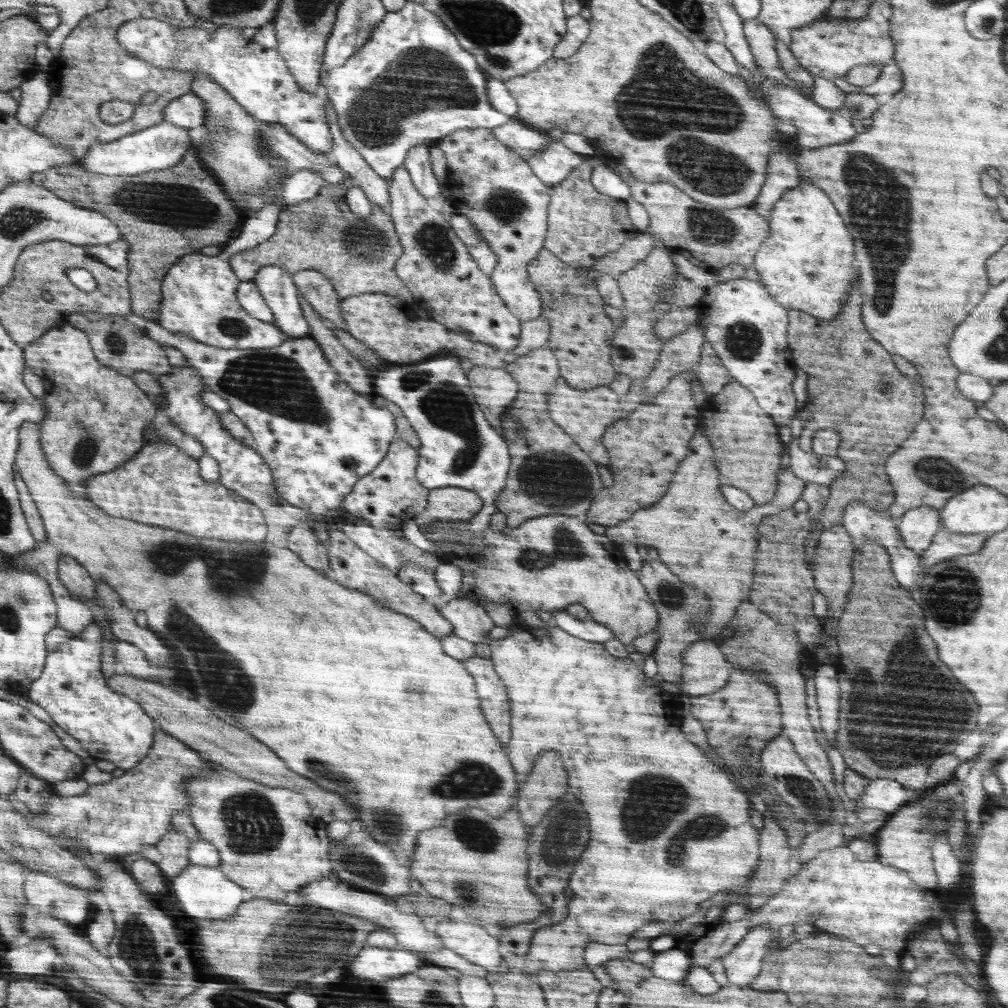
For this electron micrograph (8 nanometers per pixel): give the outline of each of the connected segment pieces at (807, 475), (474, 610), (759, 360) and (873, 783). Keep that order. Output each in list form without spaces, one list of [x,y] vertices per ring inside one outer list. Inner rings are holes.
[[[790,441],[788,449],[792,472],[806,484],[816,482],[819,485],[831,486],[845,471],[844,459],[838,456],[817,455],[812,450],[804,452],[796,441]]]
[[[457,597],[438,607],[444,618],[455,626],[455,636],[473,643],[488,642],[489,632],[495,627],[484,606],[477,601]]]
[[[732,279],[707,288],[707,293],[696,304],[698,325],[705,340],[713,347],[735,384],[741,384],[752,392],[760,408],[772,417],[778,429],[782,424],[790,426],[798,411],[792,381],[796,363],[787,341],[789,309],[780,306],[758,280]]]
[[[871,779],[854,803],[856,808],[878,808],[892,814],[909,802],[909,793],[910,790],[895,780]]]

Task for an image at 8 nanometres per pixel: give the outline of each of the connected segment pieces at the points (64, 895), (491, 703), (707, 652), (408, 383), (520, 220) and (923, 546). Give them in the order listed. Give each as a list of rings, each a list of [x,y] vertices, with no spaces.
[[[28,870],[23,891],[28,904],[34,906],[35,911],[49,914],[74,926],[86,920],[86,914],[92,907],[88,899],[89,894],[84,889],[62,882],[47,872]]]
[[[471,656],[464,661],[466,669],[476,676],[476,682],[480,682],[480,698],[484,698],[484,714],[488,714],[488,722],[492,722],[492,730],[500,734],[500,742],[504,742],[507,748],[510,742],[510,706],[508,706],[507,692],[504,690],[504,683],[500,680],[499,673],[495,670],[495,663],[490,658]]]
[[[700,640],[683,651],[681,690],[690,696],[707,695],[720,690],[729,679],[732,664],[714,640]]]
[[[443,354],[428,362],[410,366],[392,364],[372,370],[374,395],[387,398],[402,409],[411,427],[419,436],[421,445],[417,478],[429,490],[456,487],[470,490],[482,500],[482,509],[474,518],[460,524],[436,524],[424,535],[432,544],[463,540],[468,547],[485,539],[492,517],[499,510],[500,494],[507,488],[511,466],[511,449],[506,439],[487,421],[486,415],[475,401],[467,372],[462,369],[461,358]]]
[[[460,129],[433,144],[447,159],[448,182],[454,190],[448,201],[457,212],[470,218],[498,254],[499,264],[490,277],[503,301],[522,322],[540,317],[540,297],[527,277],[527,266],[547,238],[552,188],[535,174],[530,163],[500,143],[492,129]]]
[[[936,508],[909,509],[898,520],[898,531],[903,545],[918,554],[928,549],[934,535],[942,530],[940,509]]]

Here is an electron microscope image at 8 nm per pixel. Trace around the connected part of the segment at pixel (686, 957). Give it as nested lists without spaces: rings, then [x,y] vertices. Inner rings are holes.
[[[674,946],[666,951],[654,952],[650,968],[658,978],[684,982],[691,966],[691,955]]]

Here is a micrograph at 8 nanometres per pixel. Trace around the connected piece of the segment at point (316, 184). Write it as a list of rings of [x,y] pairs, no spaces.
[[[300,169],[284,180],[279,197],[284,204],[293,205],[314,198],[324,184],[324,177],[319,172]]]

